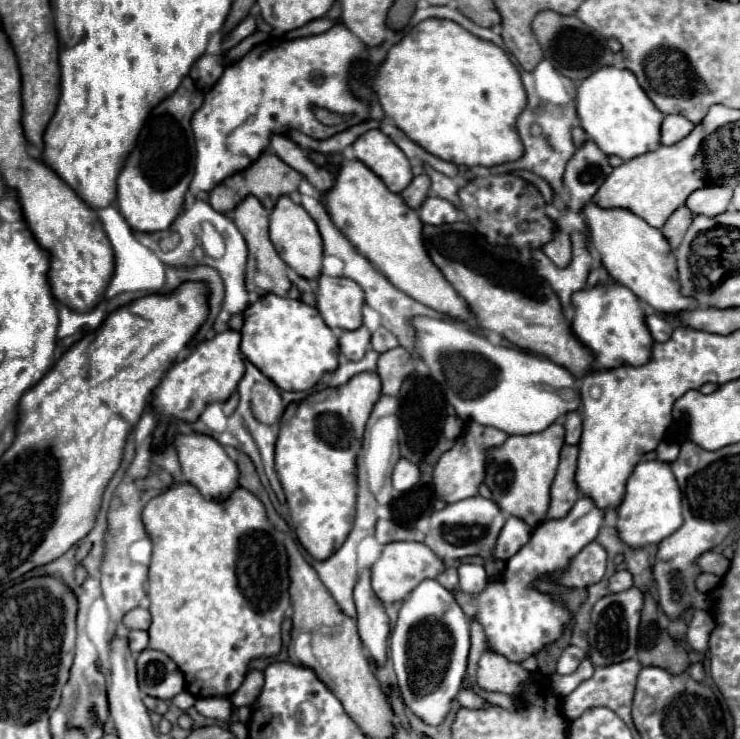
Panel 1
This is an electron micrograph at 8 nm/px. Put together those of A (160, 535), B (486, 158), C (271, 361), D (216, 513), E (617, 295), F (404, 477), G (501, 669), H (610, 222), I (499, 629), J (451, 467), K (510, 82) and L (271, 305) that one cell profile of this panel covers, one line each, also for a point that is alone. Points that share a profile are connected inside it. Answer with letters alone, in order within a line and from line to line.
A D
B K
C L
E
F
G
H
I
J

